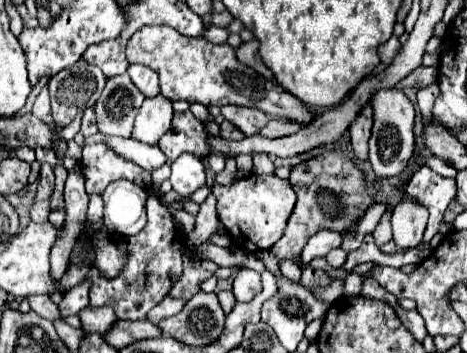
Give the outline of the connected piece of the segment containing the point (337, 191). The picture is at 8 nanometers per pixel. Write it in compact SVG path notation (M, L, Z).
M335 151L331 157L331 163L315 163L309 159L307 163L299 163L291 169L289 183L293 191L297 193L297 205L289 217L287 229L279 243L271 247L271 253L277 255L277 259L295 259L301 255L301 249L305 247L307 239L315 235L321 229L343 233L349 227L353 227L365 211L375 203L375 197L369 191L369 183L365 179L365 173L353 163L343 151Z

